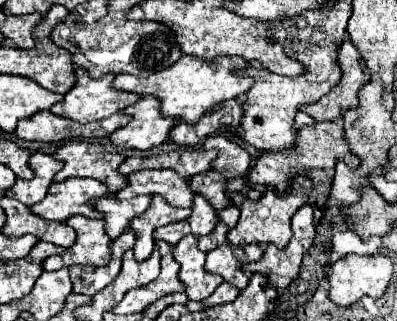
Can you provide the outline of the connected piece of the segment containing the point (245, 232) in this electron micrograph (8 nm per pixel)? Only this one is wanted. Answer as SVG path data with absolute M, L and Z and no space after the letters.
M294 176L290 190L284 194L278 192L266 192L260 200L248 200L244 196L238 196L236 192L228 192L228 198L234 206L240 208L240 220L238 224L228 232L228 242L232 246L246 246L246 244L276 244L278 248L286 248L290 236L292 236L292 228L290 228L290 220L294 216L294 212L306 204L308 194L312 190L312 182L304 176Z

